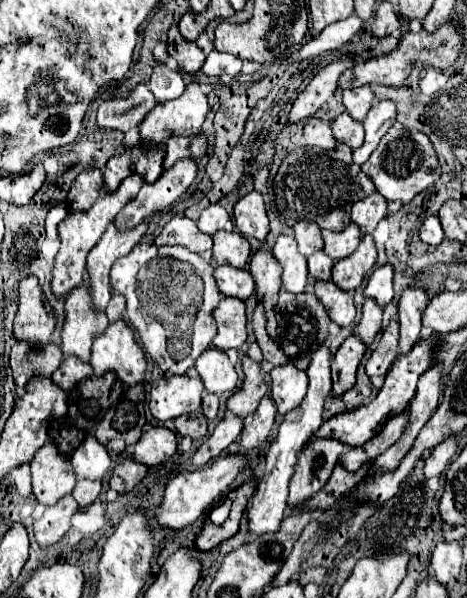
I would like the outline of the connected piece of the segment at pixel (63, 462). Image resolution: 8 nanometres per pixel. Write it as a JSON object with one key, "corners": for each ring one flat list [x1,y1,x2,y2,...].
{"corners":[[50,442,34,454,32,462,32,490,42,506,54,506,62,496,74,490,76,478,72,474,72,464,66,460,58,448]]}

